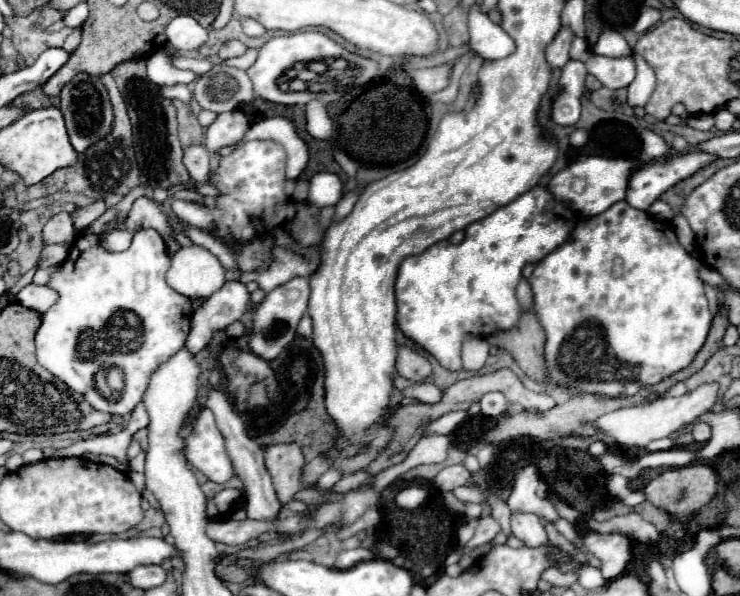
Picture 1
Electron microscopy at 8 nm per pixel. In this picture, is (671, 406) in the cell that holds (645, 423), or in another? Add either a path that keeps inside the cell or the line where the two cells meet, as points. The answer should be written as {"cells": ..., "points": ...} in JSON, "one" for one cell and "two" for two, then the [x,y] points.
{"cells":"one","points":[[658,414]]}

